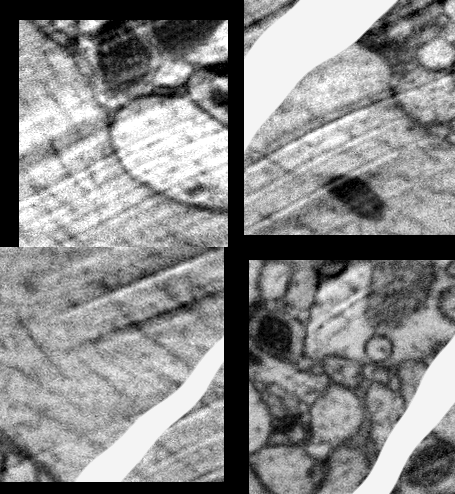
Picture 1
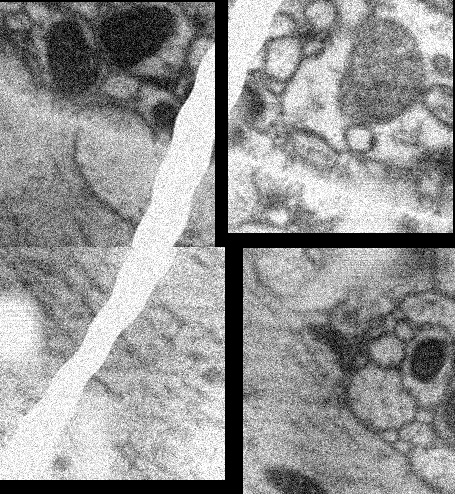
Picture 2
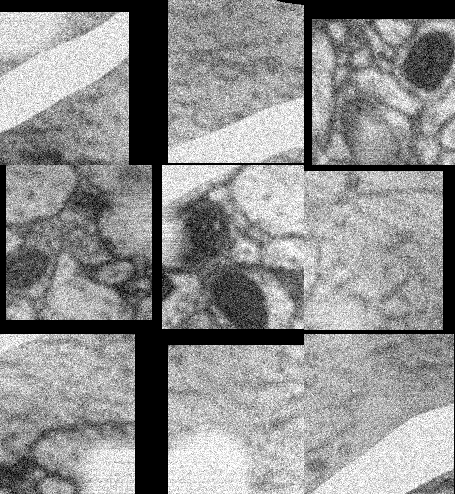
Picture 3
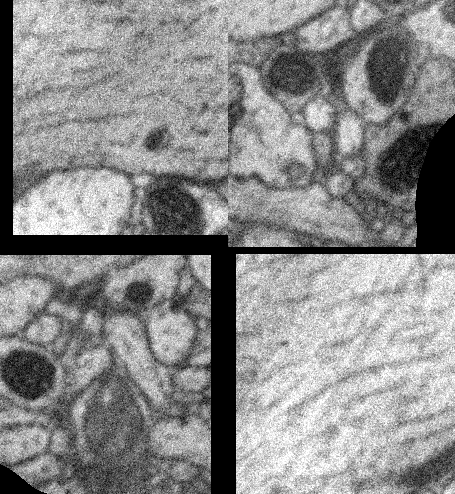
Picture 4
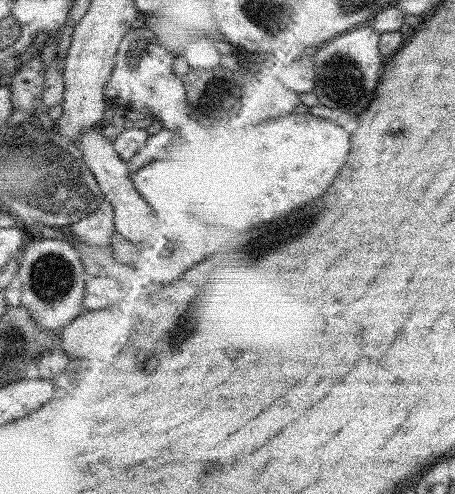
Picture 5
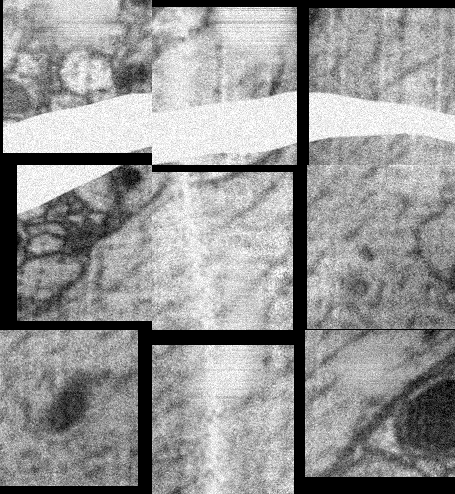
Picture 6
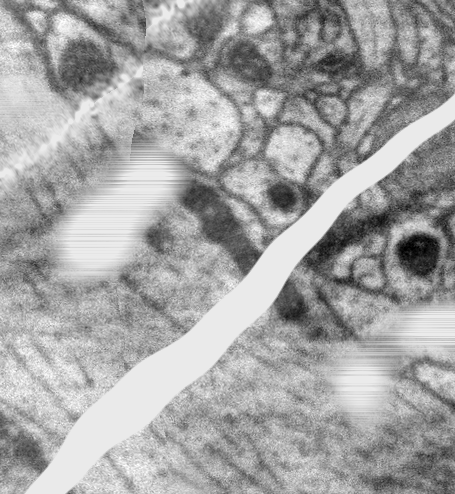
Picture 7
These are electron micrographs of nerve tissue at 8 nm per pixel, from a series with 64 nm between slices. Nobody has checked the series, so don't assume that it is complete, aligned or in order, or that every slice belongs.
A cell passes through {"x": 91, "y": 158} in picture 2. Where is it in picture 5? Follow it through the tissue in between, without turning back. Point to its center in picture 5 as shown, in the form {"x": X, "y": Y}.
{"x": 276, "y": 167}

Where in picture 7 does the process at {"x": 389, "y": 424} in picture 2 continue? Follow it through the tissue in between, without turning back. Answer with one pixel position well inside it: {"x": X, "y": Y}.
{"x": 367, "y": 315}

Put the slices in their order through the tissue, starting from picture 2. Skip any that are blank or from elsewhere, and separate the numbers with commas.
2, 1, 6, 3, 4, 5, 7

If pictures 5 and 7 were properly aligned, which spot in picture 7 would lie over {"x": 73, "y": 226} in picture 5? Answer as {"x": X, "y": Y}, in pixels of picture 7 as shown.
{"x": 397, "y": 207}

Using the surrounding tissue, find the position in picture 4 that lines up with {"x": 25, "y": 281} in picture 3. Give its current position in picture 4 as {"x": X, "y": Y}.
{"x": 301, "y": 87}

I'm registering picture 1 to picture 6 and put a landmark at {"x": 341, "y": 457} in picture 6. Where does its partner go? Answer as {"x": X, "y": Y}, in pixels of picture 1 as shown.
{"x": 60, "y": 476}

